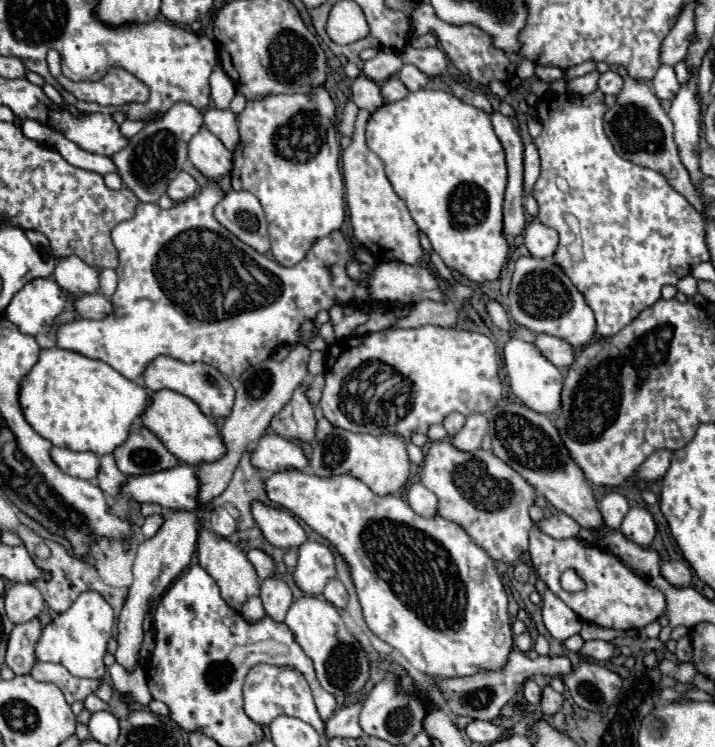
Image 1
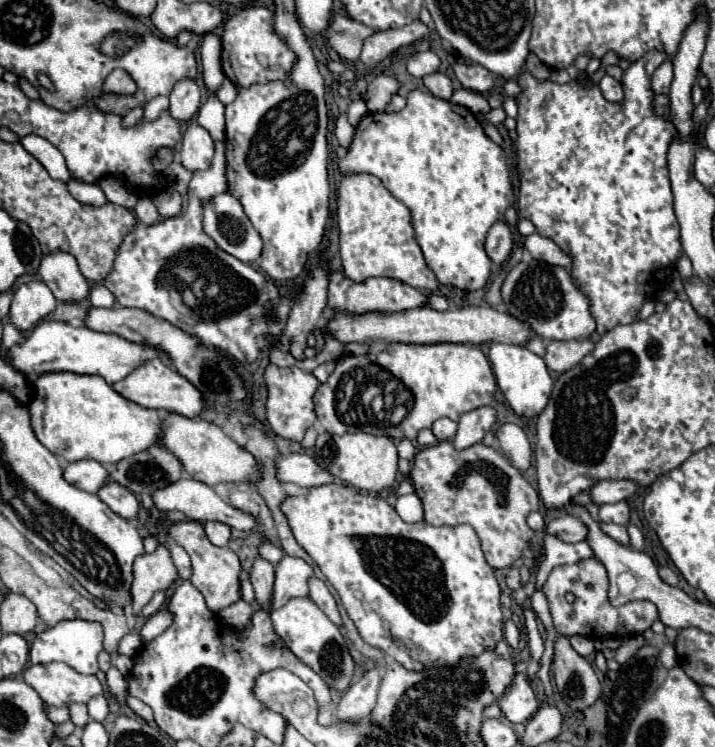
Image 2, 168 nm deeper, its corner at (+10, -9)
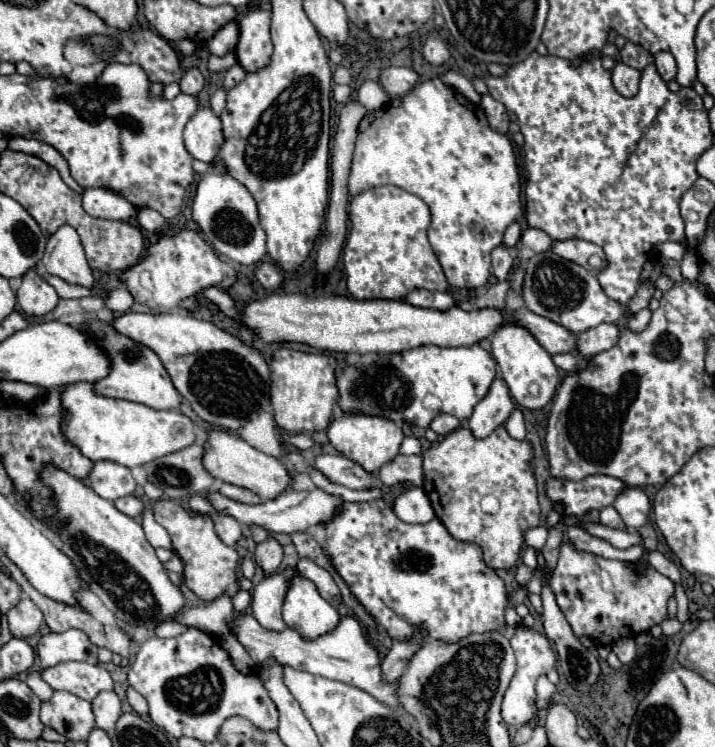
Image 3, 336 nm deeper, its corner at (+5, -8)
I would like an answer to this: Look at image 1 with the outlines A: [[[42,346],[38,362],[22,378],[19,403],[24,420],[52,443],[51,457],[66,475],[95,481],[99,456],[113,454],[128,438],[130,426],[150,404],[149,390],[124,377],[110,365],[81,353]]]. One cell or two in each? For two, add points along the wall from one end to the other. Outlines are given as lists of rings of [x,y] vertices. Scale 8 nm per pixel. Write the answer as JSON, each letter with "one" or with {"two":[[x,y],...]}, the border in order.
{"A":{"two":[[53,446],[62,446],[78,451],[90,451],[99,455]]}}

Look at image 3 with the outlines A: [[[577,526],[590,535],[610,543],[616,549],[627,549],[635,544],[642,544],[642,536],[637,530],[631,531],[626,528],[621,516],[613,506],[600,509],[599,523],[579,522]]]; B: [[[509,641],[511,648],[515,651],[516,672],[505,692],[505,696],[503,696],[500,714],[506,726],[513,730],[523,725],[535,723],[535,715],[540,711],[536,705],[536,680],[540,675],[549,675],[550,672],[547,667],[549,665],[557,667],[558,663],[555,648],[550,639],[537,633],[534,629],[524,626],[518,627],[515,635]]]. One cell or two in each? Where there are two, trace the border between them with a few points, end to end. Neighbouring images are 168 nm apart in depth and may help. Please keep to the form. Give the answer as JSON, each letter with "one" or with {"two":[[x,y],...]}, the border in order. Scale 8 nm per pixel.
{"A":{"two":[[600,522],[613,528],[626,529]]},"B":"one"}

